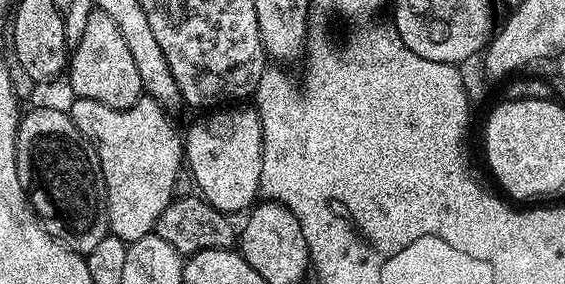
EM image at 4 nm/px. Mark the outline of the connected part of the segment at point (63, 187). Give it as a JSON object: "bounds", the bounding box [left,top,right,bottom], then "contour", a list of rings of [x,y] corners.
{"bounds":[17,106,110,256],"contour":[[[41,106],[22,117],[17,130],[17,171],[33,213],[56,242],[86,256],[110,235],[99,156],[64,109]]]}

